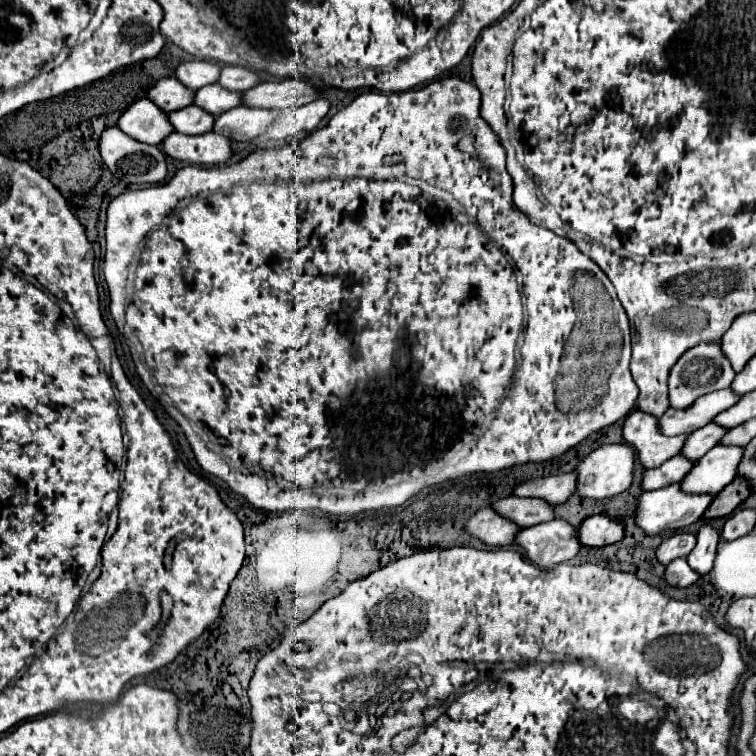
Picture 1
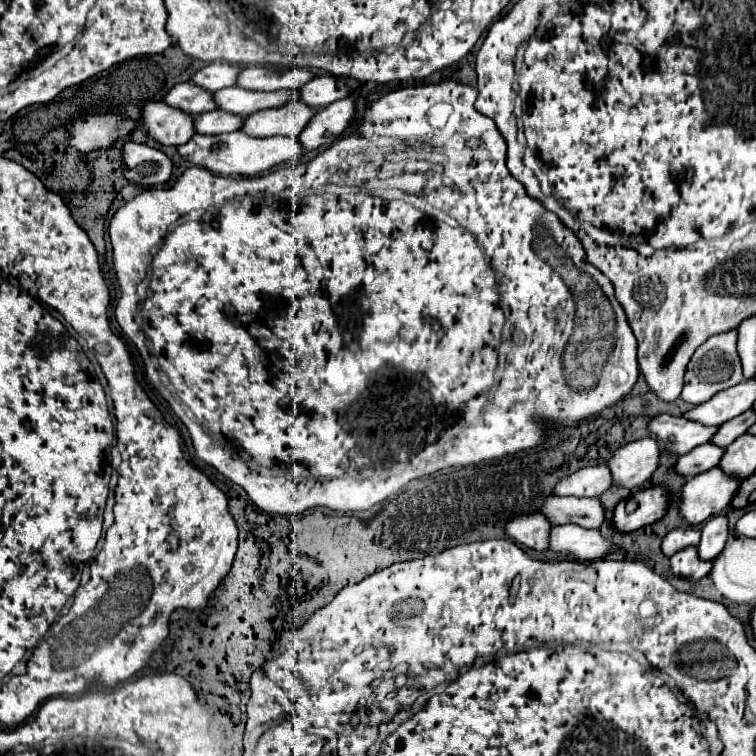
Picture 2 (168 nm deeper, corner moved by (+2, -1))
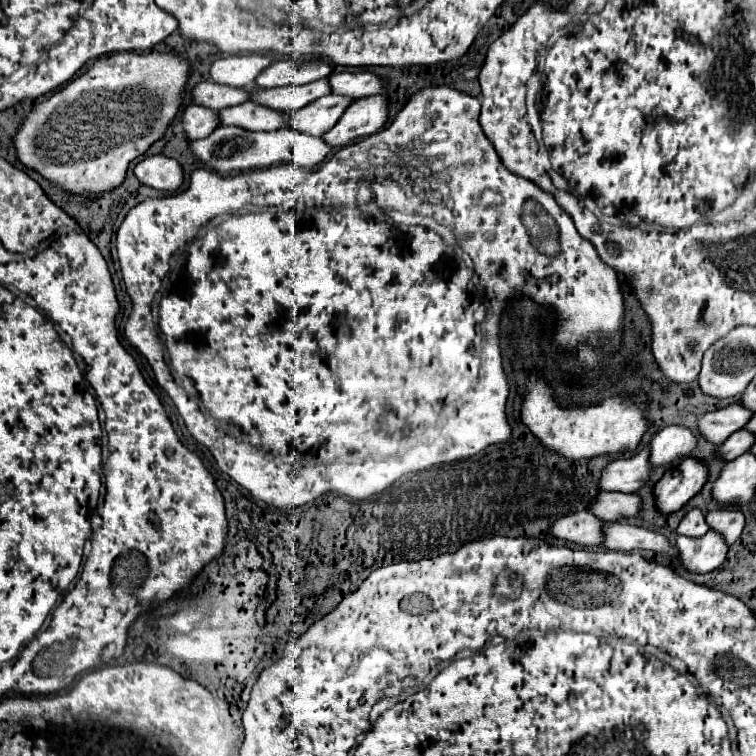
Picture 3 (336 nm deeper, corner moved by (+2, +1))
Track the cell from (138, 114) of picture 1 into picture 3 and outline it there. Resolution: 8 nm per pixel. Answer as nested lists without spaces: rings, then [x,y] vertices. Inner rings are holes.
[[[194,104],[184,108],[182,130],[190,142],[206,138],[214,128],[218,128],[218,116],[214,110],[208,110],[204,106],[194,106]]]

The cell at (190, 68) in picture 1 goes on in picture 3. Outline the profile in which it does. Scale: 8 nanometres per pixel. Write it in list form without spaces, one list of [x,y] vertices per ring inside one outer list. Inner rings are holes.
[[[262,54],[248,56],[226,56],[212,64],[210,80],[224,86],[244,88],[254,82],[254,78],[270,64],[272,60]]]

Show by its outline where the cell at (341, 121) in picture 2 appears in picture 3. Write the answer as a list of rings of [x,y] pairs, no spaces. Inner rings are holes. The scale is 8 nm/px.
[[[376,94],[358,98],[346,108],[346,114],[342,114],[336,126],[326,134],[322,134],[322,138],[330,146],[346,146],[348,142],[358,140],[360,136],[378,132],[386,122],[386,114],[388,114],[388,100],[384,96]]]

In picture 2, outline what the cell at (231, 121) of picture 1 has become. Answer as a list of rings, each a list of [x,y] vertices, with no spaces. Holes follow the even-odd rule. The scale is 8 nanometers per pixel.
[[[286,104],[282,108],[274,108],[274,110],[262,110],[258,114],[250,114],[246,118],[246,124],[242,130],[246,130],[246,134],[250,136],[290,136],[290,138],[298,138],[304,130],[304,126],[312,120],[312,116],[316,114],[316,108],[308,106],[308,104]]]

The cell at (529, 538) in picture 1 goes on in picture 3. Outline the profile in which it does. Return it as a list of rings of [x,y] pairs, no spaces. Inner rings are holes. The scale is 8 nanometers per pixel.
[[[606,524],[602,526],[602,544],[604,550],[616,550],[616,552],[638,552],[638,550],[654,550],[654,552],[666,552],[676,554],[676,548],[668,544],[668,540],[652,530],[628,526],[628,524]]]

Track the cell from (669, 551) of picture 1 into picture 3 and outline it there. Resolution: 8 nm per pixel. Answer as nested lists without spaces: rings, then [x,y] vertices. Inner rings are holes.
[[[690,510],[690,512],[682,518],[680,526],[676,528],[676,534],[684,534],[684,536],[690,536],[690,538],[700,538],[700,536],[704,536],[706,532],[708,532],[708,526],[706,526],[704,514],[702,514],[700,510]]]

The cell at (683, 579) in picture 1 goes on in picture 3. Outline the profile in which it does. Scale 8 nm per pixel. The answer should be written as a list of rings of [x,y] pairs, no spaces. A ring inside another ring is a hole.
[[[706,532],[702,538],[688,538],[678,536],[676,548],[680,552],[680,562],[688,572],[694,574],[708,574],[716,570],[728,552],[722,536],[716,532]]]

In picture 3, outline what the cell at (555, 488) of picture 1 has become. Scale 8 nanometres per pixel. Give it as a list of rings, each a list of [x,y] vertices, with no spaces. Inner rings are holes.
[[[642,448],[632,458],[622,458],[610,462],[598,480],[598,490],[614,492],[636,492],[650,476],[648,448]]]

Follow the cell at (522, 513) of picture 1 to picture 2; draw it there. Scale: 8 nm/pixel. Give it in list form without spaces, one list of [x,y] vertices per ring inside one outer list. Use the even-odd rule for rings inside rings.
[[[552,496],[542,506],[552,524],[578,524],[584,528],[600,528],[604,524],[604,506],[598,498]]]

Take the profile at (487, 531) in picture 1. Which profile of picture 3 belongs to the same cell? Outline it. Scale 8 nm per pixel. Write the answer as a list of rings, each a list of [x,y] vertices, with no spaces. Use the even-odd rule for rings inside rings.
[[[582,510],[554,520],[546,534],[578,546],[598,546],[602,542],[600,528],[602,528],[602,522],[592,514],[588,514],[586,510]]]

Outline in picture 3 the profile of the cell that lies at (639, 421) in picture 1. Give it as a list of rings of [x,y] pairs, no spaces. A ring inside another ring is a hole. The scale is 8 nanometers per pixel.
[[[738,402],[720,408],[716,412],[706,412],[696,420],[698,434],[704,436],[712,444],[722,444],[732,432],[740,430],[748,420],[752,412],[742,408]]]

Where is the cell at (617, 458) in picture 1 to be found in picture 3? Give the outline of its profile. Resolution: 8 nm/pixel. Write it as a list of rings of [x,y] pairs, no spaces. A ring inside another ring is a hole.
[[[668,426],[650,440],[650,464],[652,468],[670,464],[688,456],[696,448],[696,434],[684,426]]]

